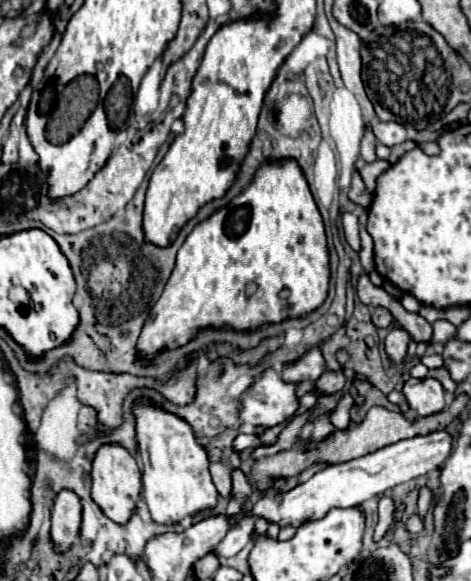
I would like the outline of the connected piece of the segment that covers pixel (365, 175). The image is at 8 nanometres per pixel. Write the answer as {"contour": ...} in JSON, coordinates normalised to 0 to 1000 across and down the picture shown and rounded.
{"contour":[[[792,277],[792,281],[766,281],[762,287],[762,301],[771,308],[771,315],[779,318],[779,325],[792,332],[796,329],[796,312],[800,305],[826,291],[826,277]]]}

